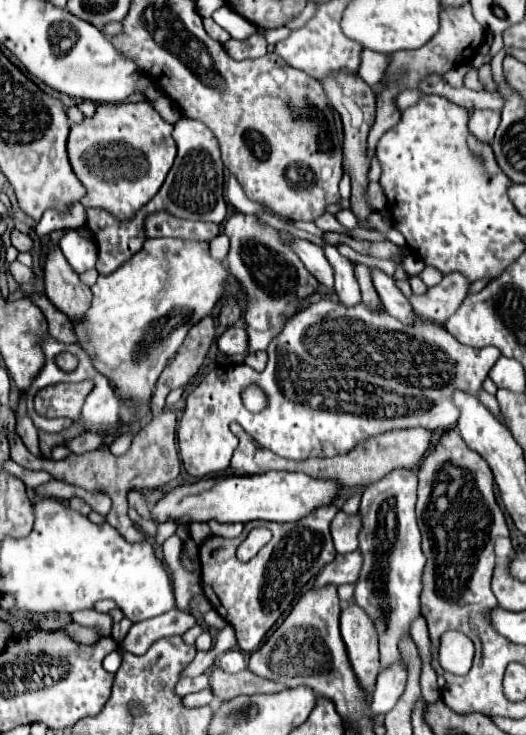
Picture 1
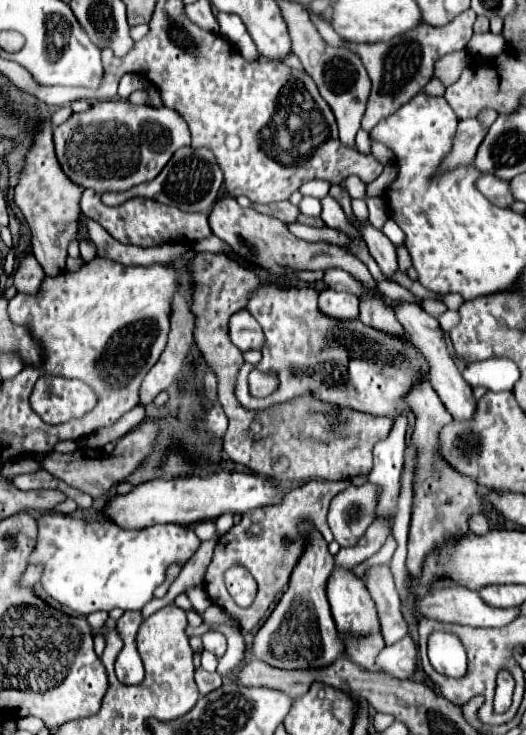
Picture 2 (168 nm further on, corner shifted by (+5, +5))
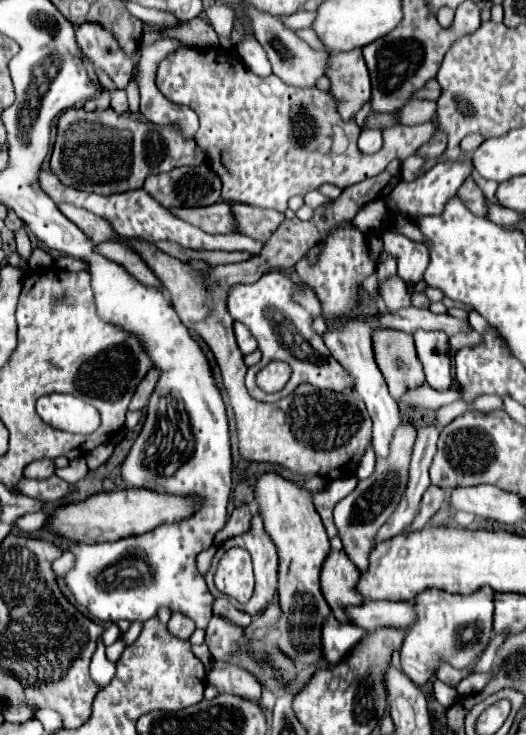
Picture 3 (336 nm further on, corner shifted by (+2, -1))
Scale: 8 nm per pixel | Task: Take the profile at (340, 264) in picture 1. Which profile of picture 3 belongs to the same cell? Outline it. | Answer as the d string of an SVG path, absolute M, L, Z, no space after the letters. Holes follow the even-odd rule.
M348 318L348 322L336 322L336 326L330 326L324 334L324 344L328 346L328 350L332 352L332 356L356 378L354 390L356 394L364 400L372 420L374 420L374 452L378 458L388 458L390 454L390 440L394 436L394 432L400 428L402 424L402 414L398 408L398 402L388 394L388 386L374 362L374 354L372 354L372 328L356 318Z

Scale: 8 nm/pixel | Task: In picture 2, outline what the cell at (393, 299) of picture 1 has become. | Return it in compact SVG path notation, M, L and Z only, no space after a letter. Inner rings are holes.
M401 302L401 308L397 308L397 318L401 320L405 332L409 334L413 346L425 356L427 364L429 364L429 382L433 386L433 390L439 394L441 402L445 404L445 408L449 410L449 414L453 418L471 418L477 406L477 400L473 398L471 386L463 380L459 368L455 366L455 360L447 348L447 340L445 334L441 332L441 326L437 324L437 318L429 316L421 306L417 304L409 304L409 302Z

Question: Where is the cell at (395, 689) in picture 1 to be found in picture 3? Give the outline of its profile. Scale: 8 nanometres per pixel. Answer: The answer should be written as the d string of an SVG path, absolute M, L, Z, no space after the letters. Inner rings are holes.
M480 588L470 596L446 594L442 590L426 590L424 594L418 594L414 600L418 610L416 626L406 634L400 648L402 672L416 686L422 686L430 680L442 660L450 662L454 668L468 668L474 664L492 636L492 596L494 592L490 588Z

